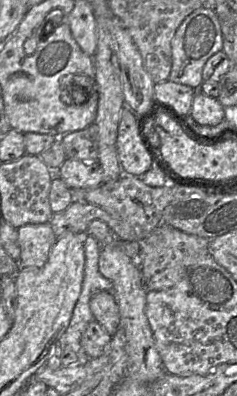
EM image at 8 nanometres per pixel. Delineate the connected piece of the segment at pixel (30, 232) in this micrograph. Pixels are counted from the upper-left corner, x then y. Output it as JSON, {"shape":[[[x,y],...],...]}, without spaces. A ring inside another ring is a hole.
{"shape":[[[26,224],[17,230],[20,247],[18,270],[42,267],[57,240],[50,224]]]}

